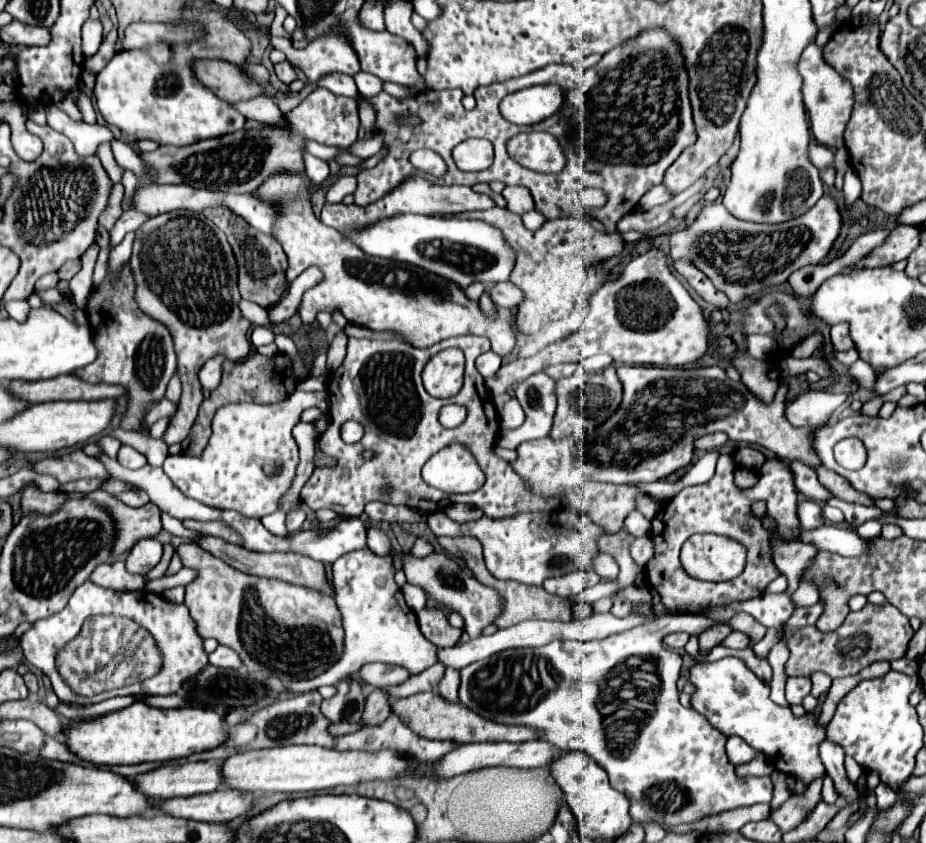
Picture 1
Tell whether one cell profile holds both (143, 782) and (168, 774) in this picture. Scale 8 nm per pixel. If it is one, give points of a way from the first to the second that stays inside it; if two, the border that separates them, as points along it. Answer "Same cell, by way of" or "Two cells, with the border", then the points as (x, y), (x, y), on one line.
Same cell, by way of (155, 786)

